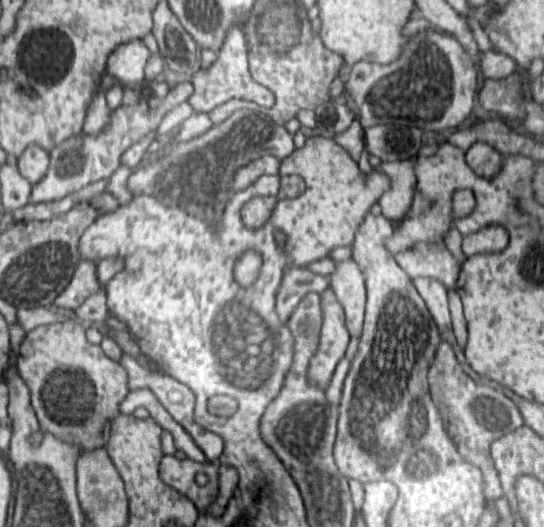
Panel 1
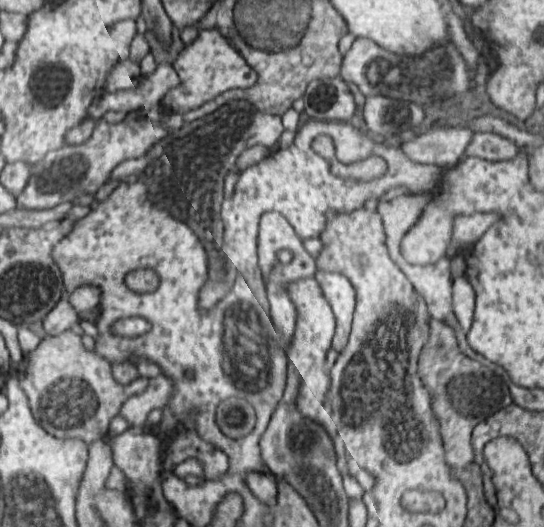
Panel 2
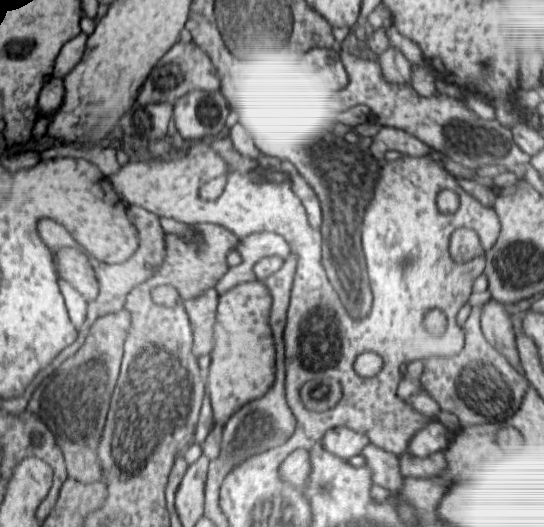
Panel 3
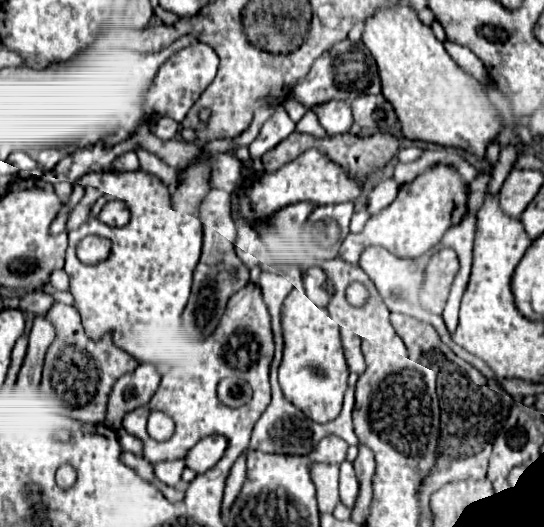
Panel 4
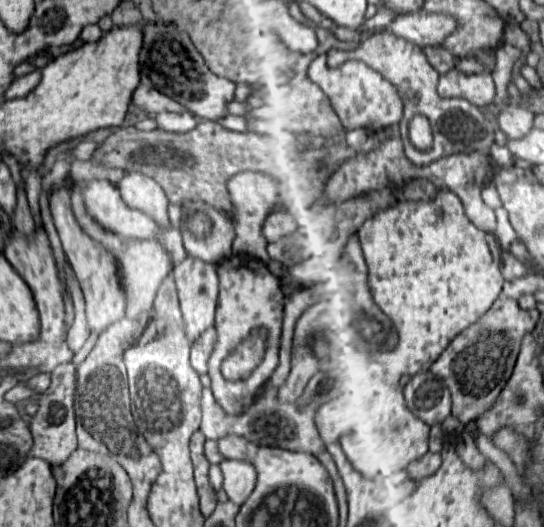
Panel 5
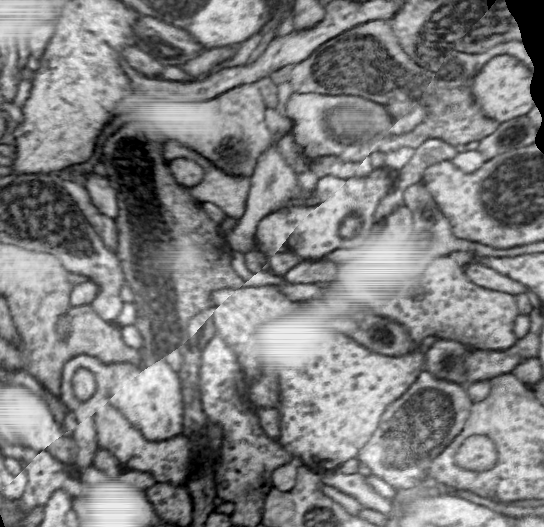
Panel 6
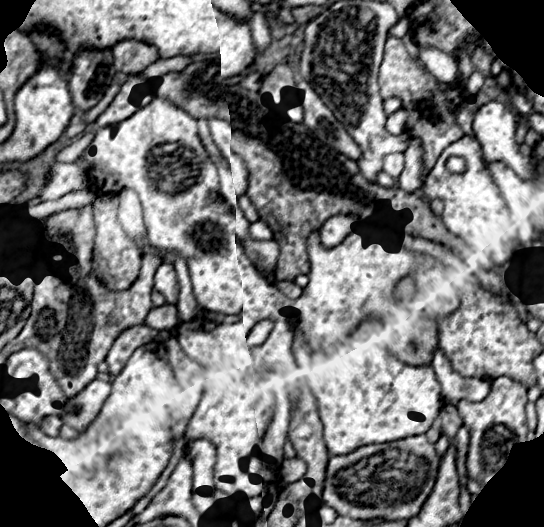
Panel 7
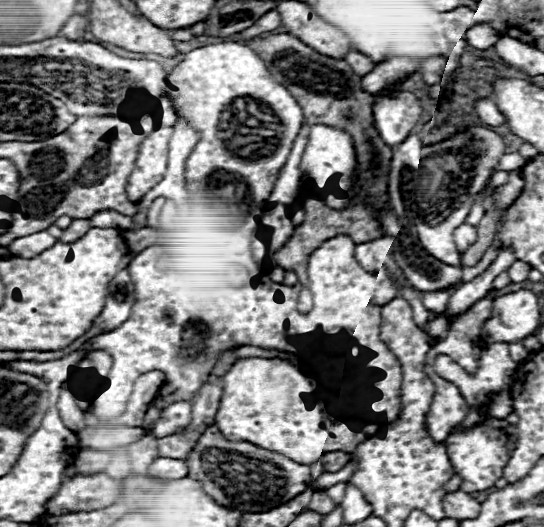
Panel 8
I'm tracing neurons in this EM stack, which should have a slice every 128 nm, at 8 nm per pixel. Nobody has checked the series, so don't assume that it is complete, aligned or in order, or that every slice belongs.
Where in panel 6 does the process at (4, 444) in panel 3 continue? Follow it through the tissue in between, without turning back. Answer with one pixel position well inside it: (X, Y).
(88, 77)

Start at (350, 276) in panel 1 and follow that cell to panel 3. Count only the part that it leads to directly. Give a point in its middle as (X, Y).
(200, 311)

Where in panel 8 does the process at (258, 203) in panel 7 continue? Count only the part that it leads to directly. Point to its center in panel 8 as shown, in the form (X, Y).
(328, 92)

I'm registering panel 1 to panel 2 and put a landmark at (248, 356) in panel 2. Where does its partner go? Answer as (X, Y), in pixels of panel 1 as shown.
(237, 349)

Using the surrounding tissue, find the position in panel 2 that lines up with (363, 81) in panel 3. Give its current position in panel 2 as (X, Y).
(160, 70)

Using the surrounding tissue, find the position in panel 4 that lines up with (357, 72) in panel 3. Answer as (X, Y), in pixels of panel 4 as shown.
(161, 63)

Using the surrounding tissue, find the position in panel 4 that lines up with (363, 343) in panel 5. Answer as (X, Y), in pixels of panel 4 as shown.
(199, 338)

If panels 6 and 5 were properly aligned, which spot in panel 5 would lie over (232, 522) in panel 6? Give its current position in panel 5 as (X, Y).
(511, 133)

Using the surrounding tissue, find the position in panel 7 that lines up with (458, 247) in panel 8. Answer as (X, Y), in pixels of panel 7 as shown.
(401, 119)

